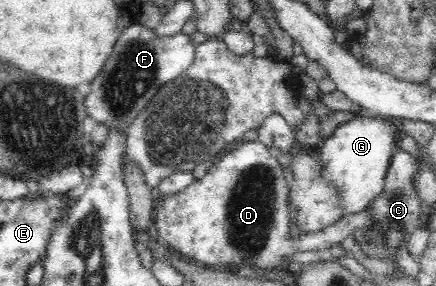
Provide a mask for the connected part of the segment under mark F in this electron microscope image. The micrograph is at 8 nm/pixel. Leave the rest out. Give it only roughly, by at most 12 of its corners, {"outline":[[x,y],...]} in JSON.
{"outline":[[138,22],[90,83],[86,113],[108,129],[194,61],[182,32]]}

